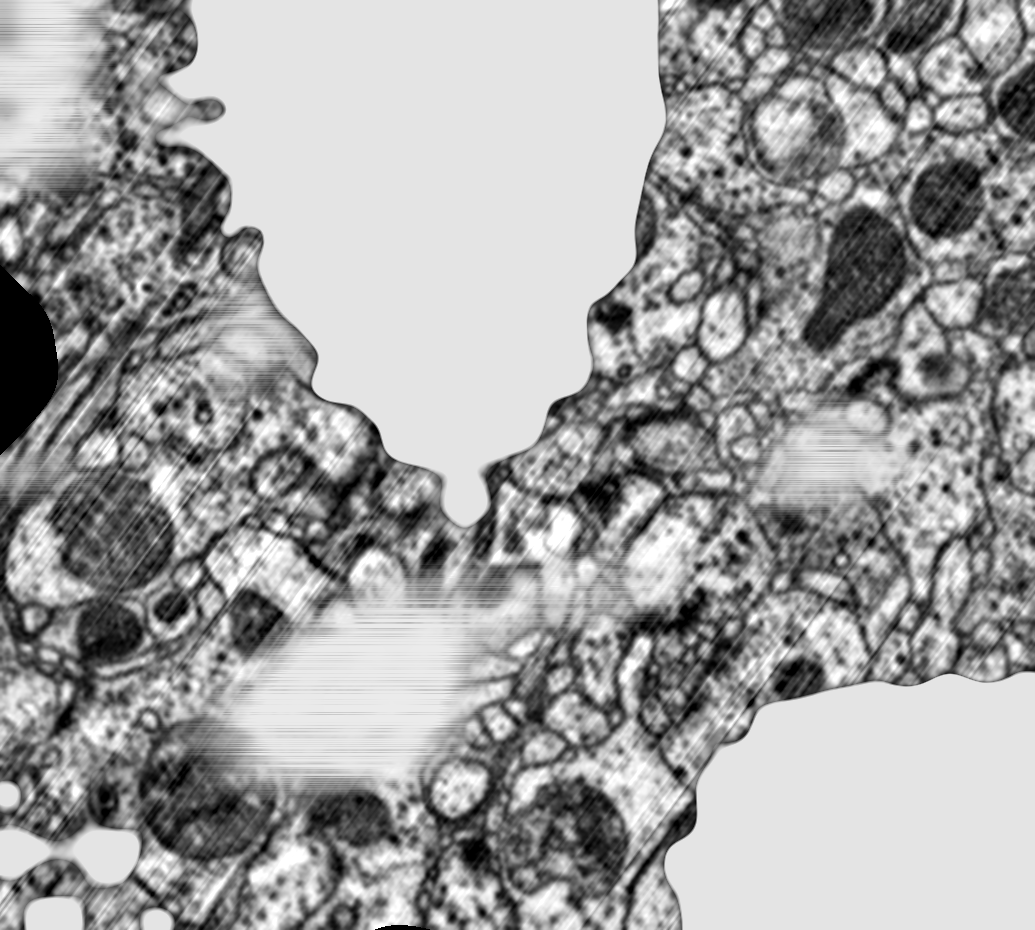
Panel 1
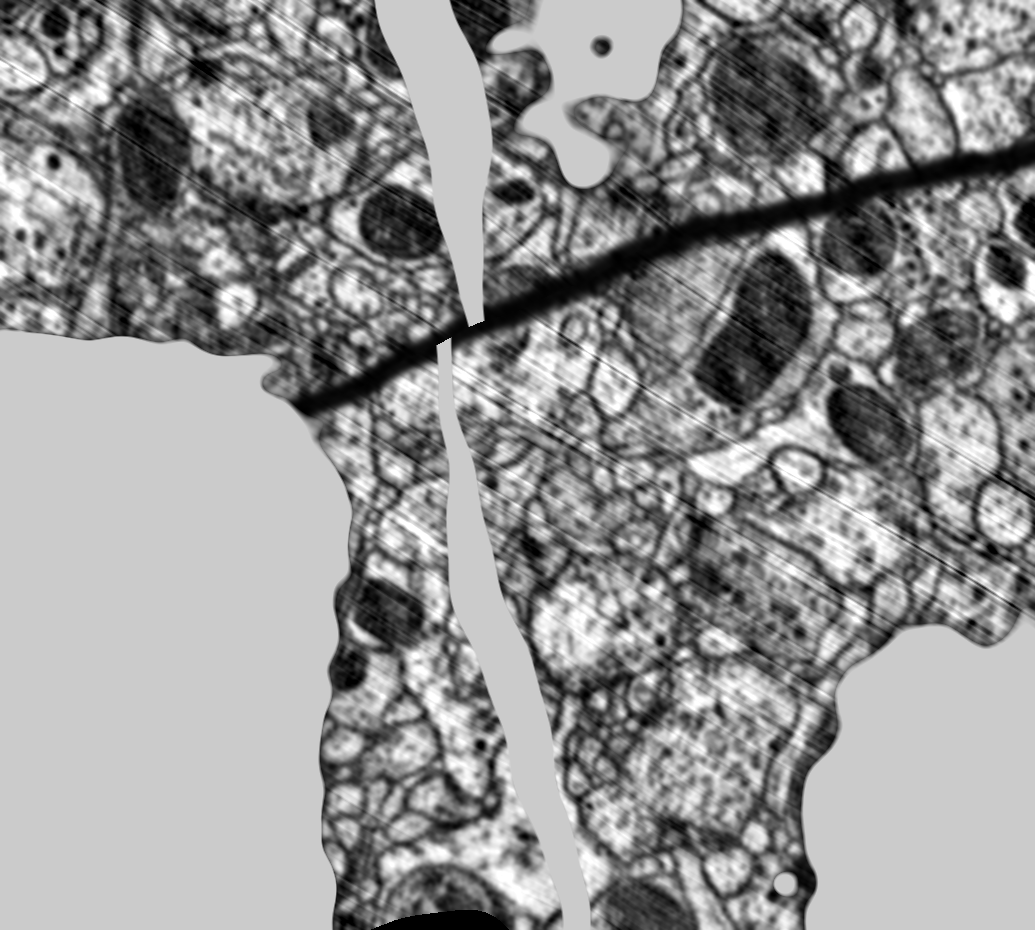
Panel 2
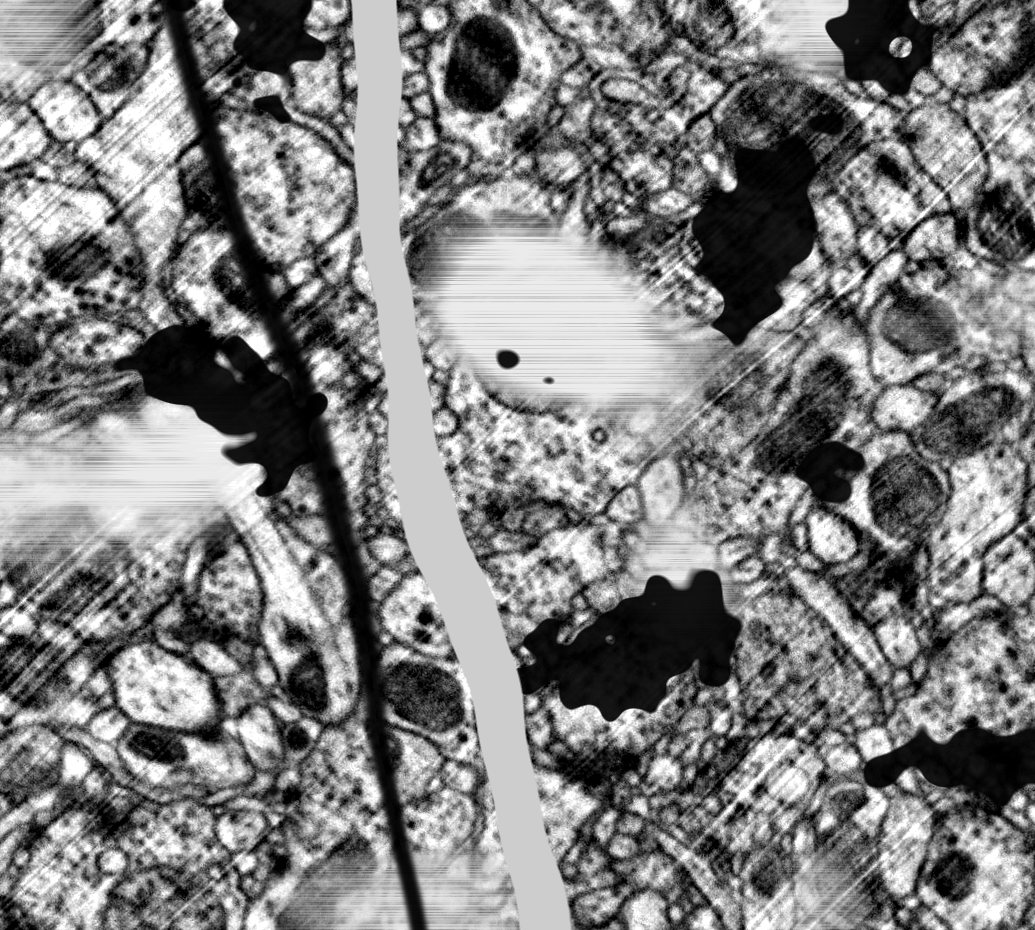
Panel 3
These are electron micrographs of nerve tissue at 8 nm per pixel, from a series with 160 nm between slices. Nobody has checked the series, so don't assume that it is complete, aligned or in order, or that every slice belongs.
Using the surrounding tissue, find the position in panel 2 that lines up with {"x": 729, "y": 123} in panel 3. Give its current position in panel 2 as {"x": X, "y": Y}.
{"x": 709, "y": 82}

